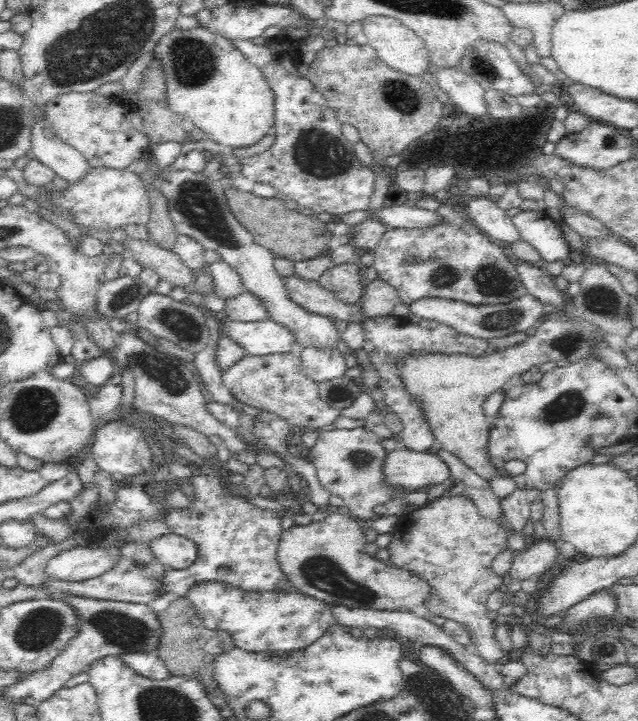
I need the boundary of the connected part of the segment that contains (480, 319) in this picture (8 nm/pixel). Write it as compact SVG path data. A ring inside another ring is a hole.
M528 293L508 304L476 306L456 299L424 297L411 302L407 307L409 312L418 314L424 320L444 323L464 336L486 341L515 332L526 332L528 328L538 326L545 318L543 304Z

